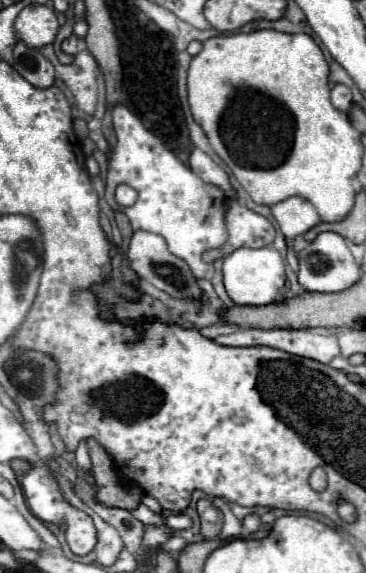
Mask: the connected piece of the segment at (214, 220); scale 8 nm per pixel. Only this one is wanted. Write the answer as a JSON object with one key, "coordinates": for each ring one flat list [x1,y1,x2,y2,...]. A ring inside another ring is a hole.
{"coordinates":[[117,104,111,110,113,116,113,130,117,134,117,146,113,150,109,172,107,172,107,186,105,198,113,210,125,212,133,230,147,230,165,238,167,246,171,246,171,254,179,256,187,262,195,278,213,278,213,266,201,260,201,254,211,248,219,248,227,240,225,228,225,200,223,190,201,182,197,174,185,166,161,138,157,138,151,130,147,130,125,104],[129,184,139,192,139,198,133,206,123,208,115,202,115,186]]}

